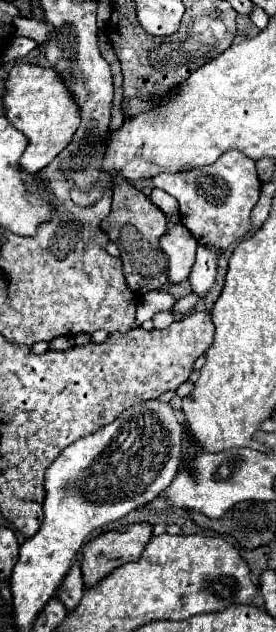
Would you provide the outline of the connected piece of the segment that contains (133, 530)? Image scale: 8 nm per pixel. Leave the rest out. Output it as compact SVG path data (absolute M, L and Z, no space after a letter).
M135 523L91 539L83 547L81 561L85 587L89 589L97 585L103 577L107 577L107 573L113 573L129 561L137 561L151 539L151 531L153 527L149 523Z

